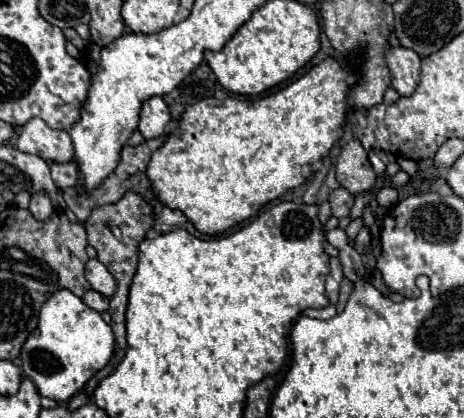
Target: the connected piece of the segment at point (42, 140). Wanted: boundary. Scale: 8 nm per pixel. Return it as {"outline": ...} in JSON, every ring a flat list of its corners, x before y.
{"outline":[[30,118,20,128,18,150,36,154,52,162,70,162,74,156,74,148,68,132,50,128,42,118]]}

